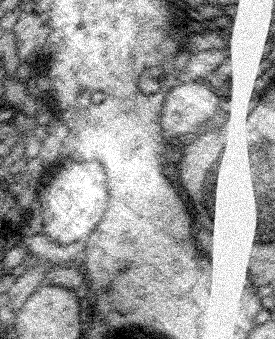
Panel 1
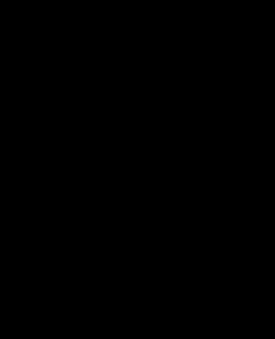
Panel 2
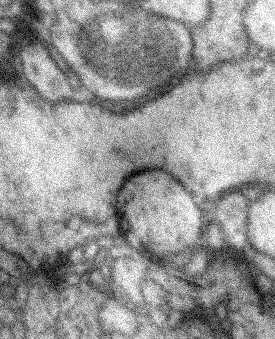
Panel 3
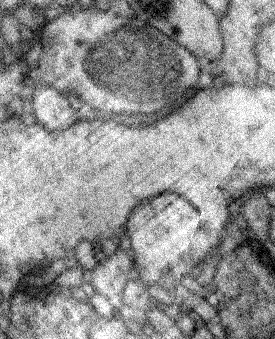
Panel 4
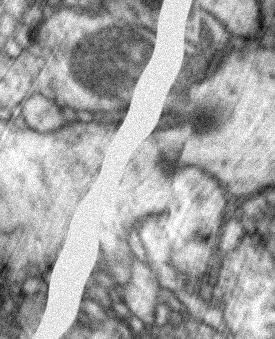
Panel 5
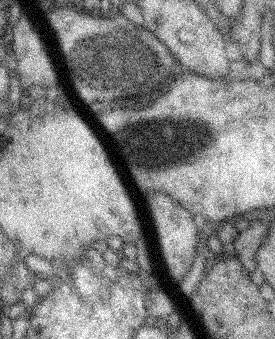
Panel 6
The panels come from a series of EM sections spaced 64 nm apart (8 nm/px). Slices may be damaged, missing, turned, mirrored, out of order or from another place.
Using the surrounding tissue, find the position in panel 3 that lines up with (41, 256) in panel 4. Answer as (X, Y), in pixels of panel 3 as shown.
(68, 249)

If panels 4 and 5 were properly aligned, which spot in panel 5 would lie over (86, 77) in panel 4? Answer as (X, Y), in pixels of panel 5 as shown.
(77, 78)

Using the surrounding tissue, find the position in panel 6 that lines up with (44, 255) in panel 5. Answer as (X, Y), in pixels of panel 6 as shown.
(71, 231)

